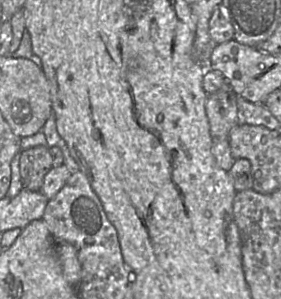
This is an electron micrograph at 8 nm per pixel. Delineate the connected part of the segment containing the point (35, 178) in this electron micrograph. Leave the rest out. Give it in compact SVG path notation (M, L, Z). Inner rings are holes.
M36 146L19 153L19 168L23 187L41 190L44 177L52 168L52 157L47 146Z

